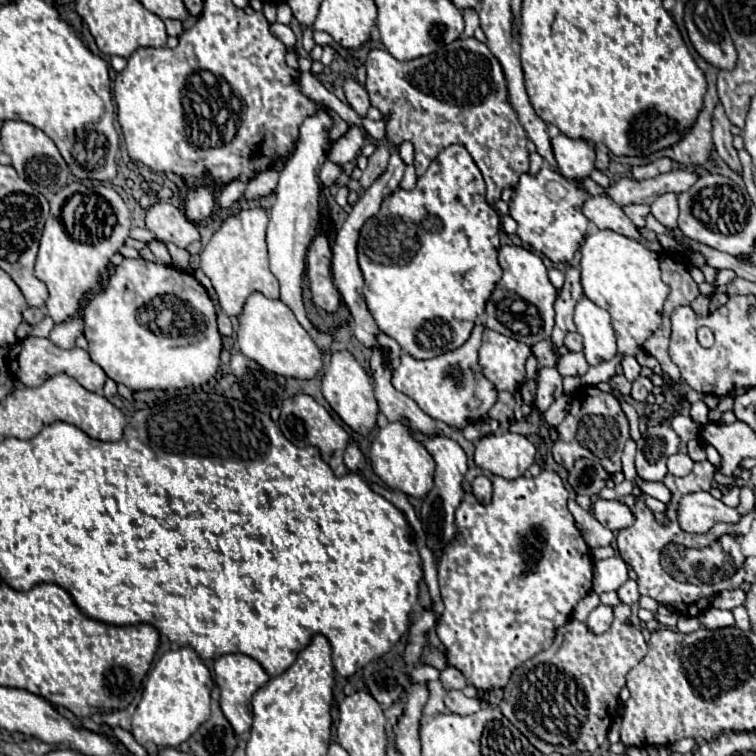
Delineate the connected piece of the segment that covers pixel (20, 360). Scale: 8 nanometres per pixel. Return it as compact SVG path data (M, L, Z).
M24 338L22 342L16 342L16 346L10 350L10 356L8 356L8 368L26 386L42 386L48 378L52 378L56 374L68 374L76 382L82 382L82 386L86 386L86 390L102 392L104 382L108 378L106 372L90 360L86 350L80 350L80 348L64 350L64 348L58 348L56 344L52 344L48 338Z

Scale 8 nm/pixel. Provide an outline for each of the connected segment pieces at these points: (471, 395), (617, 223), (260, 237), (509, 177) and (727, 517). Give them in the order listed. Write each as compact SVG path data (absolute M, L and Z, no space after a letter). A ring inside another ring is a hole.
M476 322L472 336L466 340L466 344L430 360L416 360L404 352L400 366L394 370L392 376L394 388L410 396L430 418L440 420L458 430L464 430L468 424L484 418L498 400L496 386L484 376L478 364L484 328L486 326L482 322Z
M586 178L586 182L576 182L576 184L586 188L592 194L592 198L586 200L582 206L582 212L590 222L594 222L600 230L608 228L608 230L624 234L632 240L640 240L640 230L630 222L630 218L626 218L626 214L622 212L620 206L616 206L614 202L610 202L606 198L604 188L590 182L590 178Z
M250 208L250 210L240 210L236 216L230 216L220 224L220 228L214 232L212 240L208 246L200 252L200 268L202 272L212 280L212 286L218 294L220 306L228 316L240 316L242 308L246 304L246 298L252 292L262 292L266 298L278 298L278 280L274 274L270 274L268 268L268 254L266 254L266 224L268 224L268 214L262 208Z
M458 38L450 46L440 48L434 54L400 62L386 50L370 50L364 62L366 66L366 92L374 108L386 118L386 140L392 146L402 142L414 144L414 168L416 176L422 176L428 164L450 144L462 144L474 158L486 182L486 200L494 206L500 200L504 188L514 188L518 178L528 172L528 148L526 148L526 130L522 128L516 110L508 98L508 86L504 70L498 58L488 50L486 44L476 38Z
M742 488L738 508L728 508L726 504L712 498L710 492L692 492L682 496L678 502L678 524L684 532L704 534L716 522L738 522L752 508L754 494L748 488Z

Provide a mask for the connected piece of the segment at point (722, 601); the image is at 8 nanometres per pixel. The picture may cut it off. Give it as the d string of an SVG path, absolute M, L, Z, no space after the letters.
M736 588L736 590L724 590L722 594L716 594L712 600L712 606L720 610L734 610L736 606L742 606L744 602L746 602L746 592Z

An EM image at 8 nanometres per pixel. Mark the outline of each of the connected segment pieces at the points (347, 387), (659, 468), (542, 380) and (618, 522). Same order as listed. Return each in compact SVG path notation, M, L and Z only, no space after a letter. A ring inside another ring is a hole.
M334 352L330 358L330 366L324 370L322 378L322 394L326 402L332 406L332 410L342 418L346 426L350 426L354 432L368 436L376 428L376 414L378 404L374 398L374 388L368 380L368 374L362 370L362 366L356 362L356 358L350 352Z
M668 422L648 426L646 434L638 440L636 470L642 480L658 482L666 476L666 460L670 454L680 450L680 436L670 428Z
M542 368L538 372L538 392L536 392L536 406L538 410L544 412L544 408L548 408L556 396L562 396L562 376L558 374L556 368Z
M598 498L592 504L592 512L600 520L600 524L610 528L612 532L618 532L618 530L628 528L628 526L634 524L632 510L626 504L622 504L620 500L602 500L602 498Z

